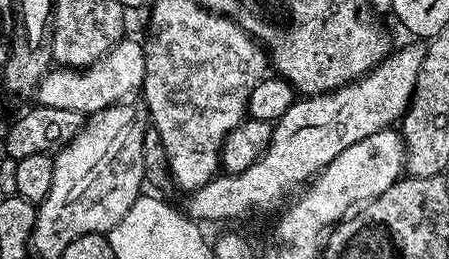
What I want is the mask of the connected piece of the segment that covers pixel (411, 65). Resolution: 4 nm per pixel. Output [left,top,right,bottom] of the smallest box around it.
[186,41,424,221]

